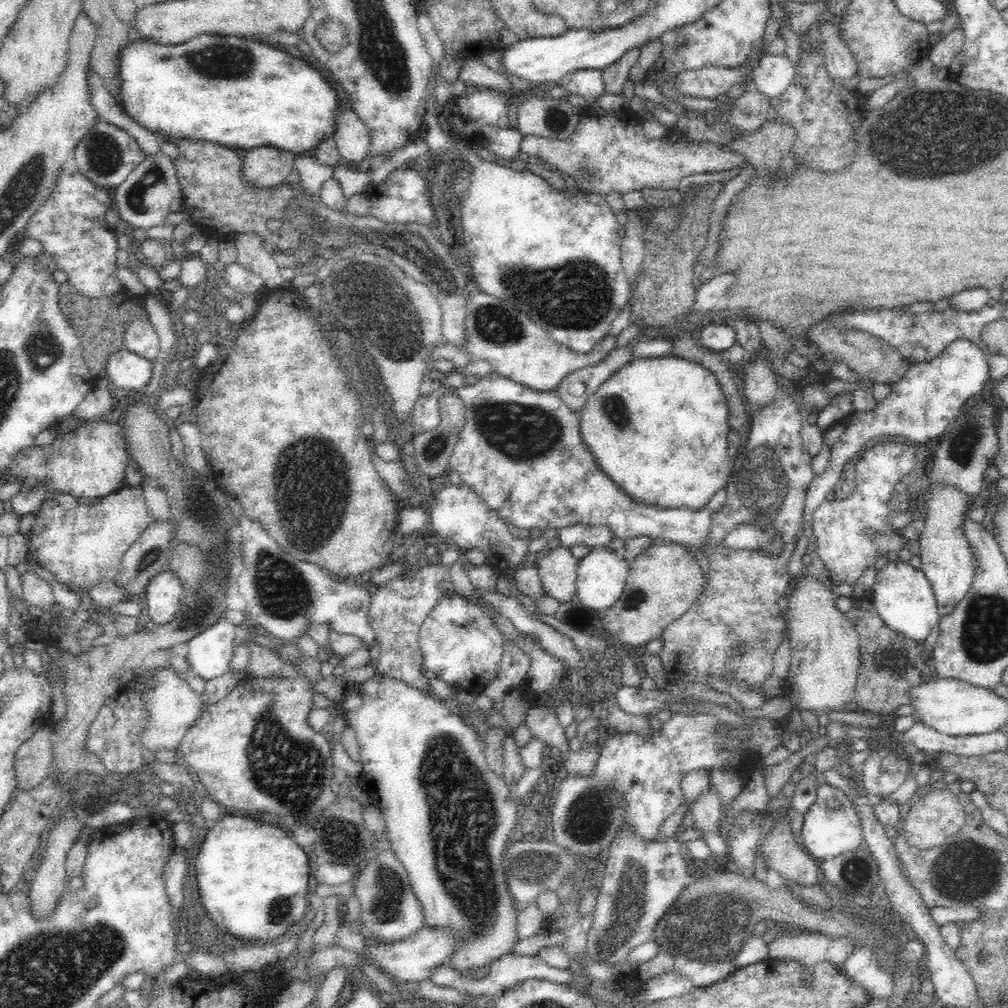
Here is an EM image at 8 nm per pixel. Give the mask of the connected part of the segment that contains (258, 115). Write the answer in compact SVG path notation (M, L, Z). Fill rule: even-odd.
M200 33L198 36L192 36L190 40L180 42L180 44L158 44L138 39L127 44L126 48L121 50L120 72L122 79L121 92L123 92L121 99L127 115L141 126L169 141L174 141L180 136L199 137L204 138L204 141L212 141L234 150L270 147L297 156L300 152L306 152L311 148L316 149L326 138L334 138L336 130L334 124L336 124L336 114L338 114L338 106L340 106L334 82L332 84L330 80L326 80L318 72L318 68L314 68L310 62L300 60L300 58L292 58L292 54L288 50L278 50L278 44L274 41L219 33Z

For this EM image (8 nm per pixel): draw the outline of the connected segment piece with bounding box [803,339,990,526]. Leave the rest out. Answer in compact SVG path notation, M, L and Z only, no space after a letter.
M959 339L952 342L936 359L925 361L924 363L913 364L906 372L904 378L892 386L892 391L884 400L877 402L871 410L854 411L850 416L844 418L842 424L842 434L838 440L828 444L830 450L830 464L828 468L814 476L809 483L805 493L805 507L803 510L803 526L806 522L810 523L812 512L829 499L833 487L841 480L846 460L853 461L859 455L862 448L867 448L876 437L885 438L889 435L904 436L909 441L924 444L929 440L934 440L945 433L946 427L952 423L960 414L962 406L966 404L971 396L979 395L980 391L990 380L989 363L979 344L973 344L966 339Z

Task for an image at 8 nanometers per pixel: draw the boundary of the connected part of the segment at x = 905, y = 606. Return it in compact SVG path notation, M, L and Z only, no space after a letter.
M886 559L877 565L877 574L870 592L874 608L880 614L887 629L901 632L914 640L924 641L937 625L940 616L935 592L925 572L918 570L908 561L889 562Z

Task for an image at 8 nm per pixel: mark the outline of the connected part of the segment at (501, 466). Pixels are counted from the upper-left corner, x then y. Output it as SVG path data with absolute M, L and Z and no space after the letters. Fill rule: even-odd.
M490 373L480 378L478 384L464 384L461 388L447 386L421 394L410 419L412 428L420 433L438 426L441 421L440 399L444 393L460 397L466 407L466 422L458 433L448 464L480 500L500 514L508 526L530 531L535 528L561 529L570 524L603 524L614 531L616 538L625 540L642 534L696 549L706 540L711 514L707 507L696 510L686 507L659 508L658 504L646 504L620 489L620 485L604 473L583 441L580 413L571 412L554 391L533 391L520 383Z

